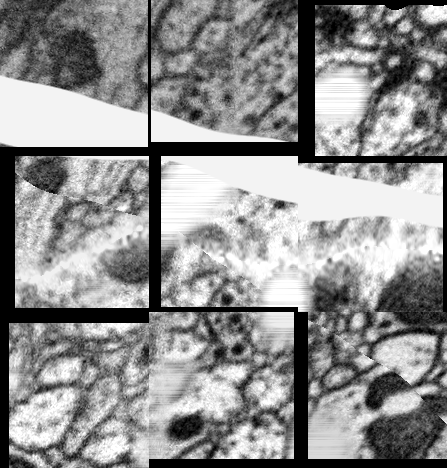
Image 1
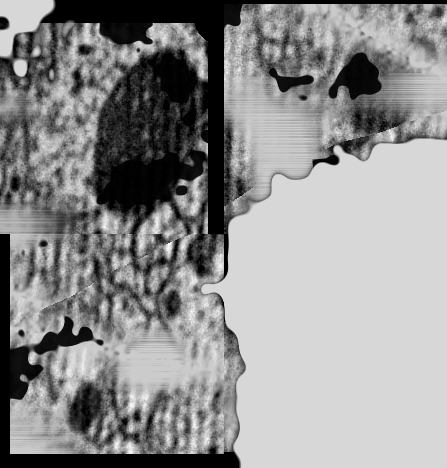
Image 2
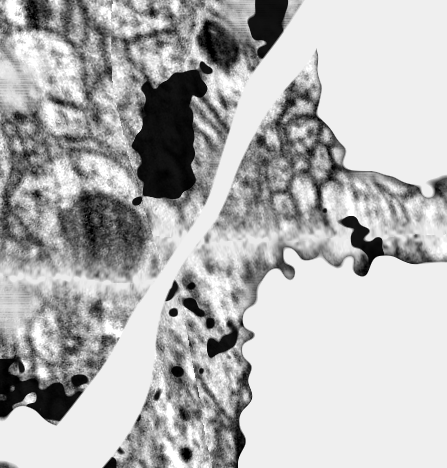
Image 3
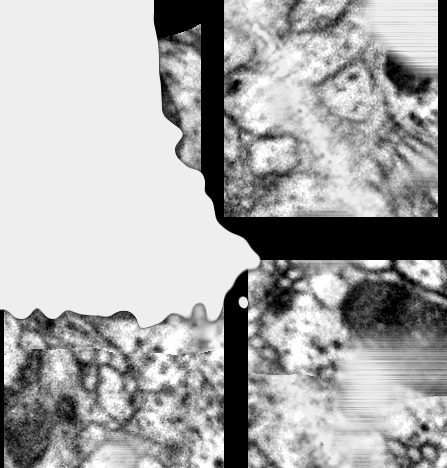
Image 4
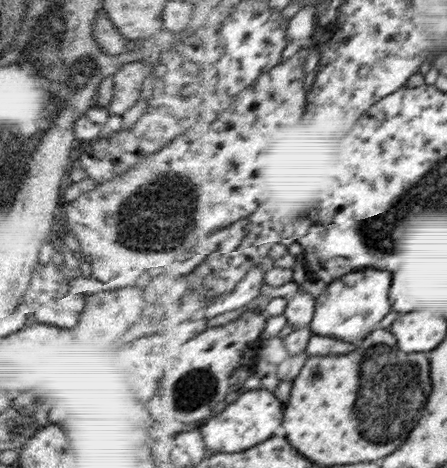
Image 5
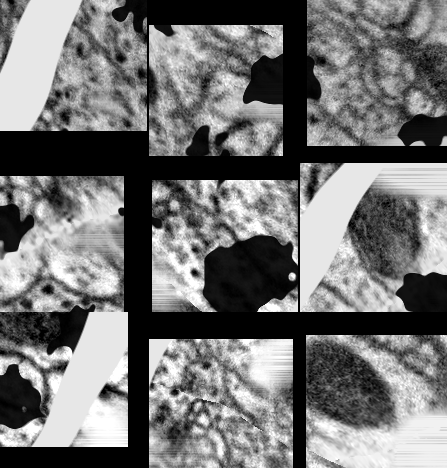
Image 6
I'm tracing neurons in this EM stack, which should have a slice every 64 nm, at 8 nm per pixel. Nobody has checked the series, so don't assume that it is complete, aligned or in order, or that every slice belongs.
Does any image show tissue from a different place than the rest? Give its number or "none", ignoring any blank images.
none

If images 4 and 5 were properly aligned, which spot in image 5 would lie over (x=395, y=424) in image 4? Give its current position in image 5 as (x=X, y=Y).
(x=406, y=103)

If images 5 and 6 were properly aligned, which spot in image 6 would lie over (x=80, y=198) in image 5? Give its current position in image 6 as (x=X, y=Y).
(x=426, y=371)

